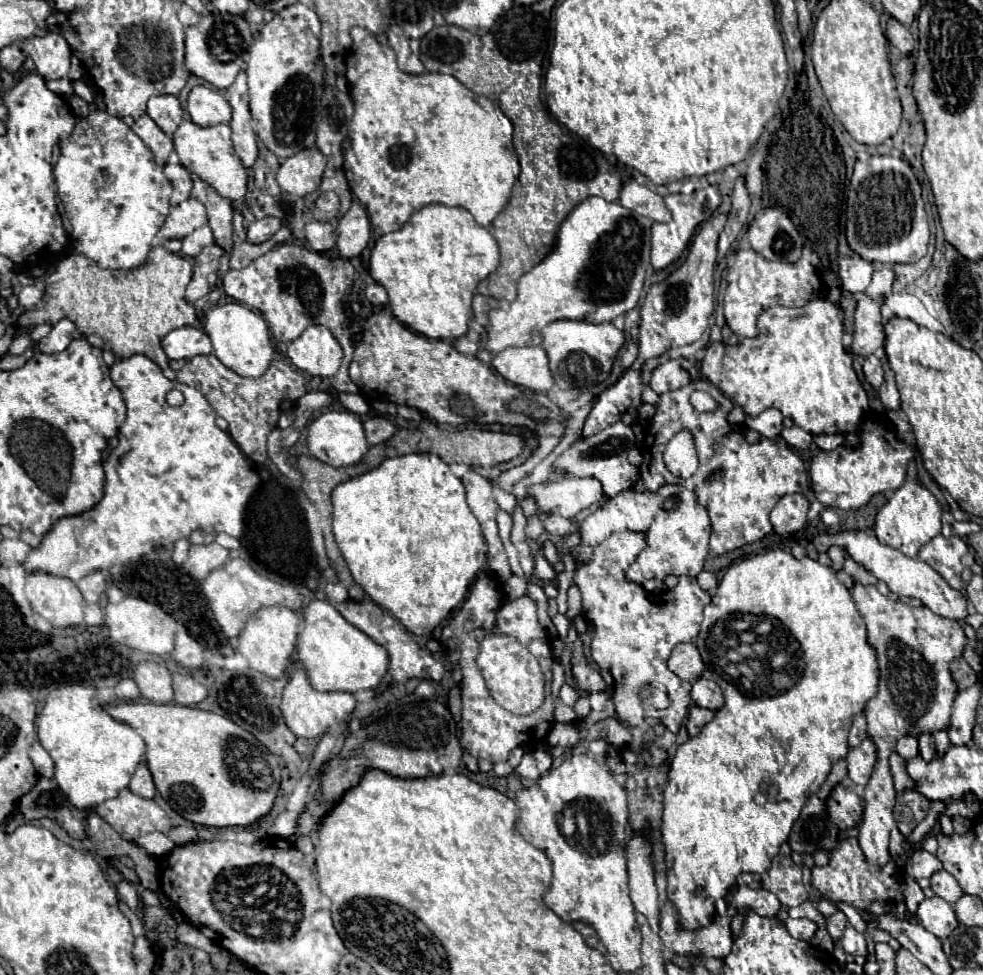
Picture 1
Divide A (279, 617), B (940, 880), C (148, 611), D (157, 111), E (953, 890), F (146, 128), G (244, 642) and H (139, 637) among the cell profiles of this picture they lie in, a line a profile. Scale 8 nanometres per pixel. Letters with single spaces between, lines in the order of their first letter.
A G
B E
C H
D
F

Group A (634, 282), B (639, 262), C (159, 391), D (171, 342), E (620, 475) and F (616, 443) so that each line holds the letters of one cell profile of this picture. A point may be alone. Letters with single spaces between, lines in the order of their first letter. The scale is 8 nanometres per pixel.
A B
C
D
E F

